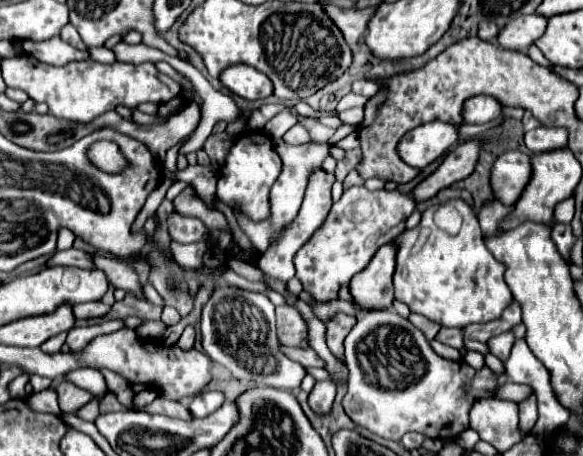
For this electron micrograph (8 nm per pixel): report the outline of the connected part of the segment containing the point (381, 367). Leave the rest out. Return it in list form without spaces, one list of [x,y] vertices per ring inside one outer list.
[[[393,308],[363,312],[357,318],[357,324],[345,338],[345,364],[349,368],[349,390],[343,398],[347,416],[387,440],[401,440],[407,432],[419,432],[439,440],[457,440],[469,430],[469,408],[481,398],[493,398],[501,386],[489,366],[475,370],[465,362],[453,362],[435,354],[425,334]]]

